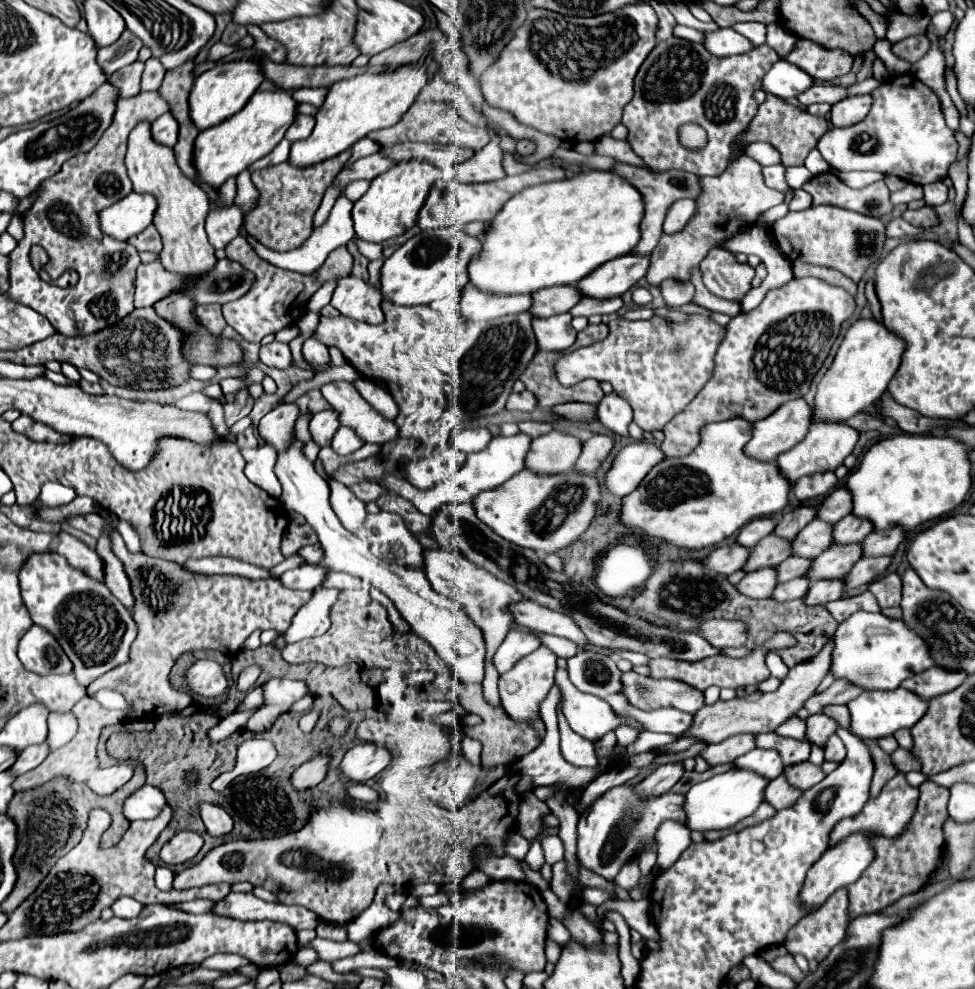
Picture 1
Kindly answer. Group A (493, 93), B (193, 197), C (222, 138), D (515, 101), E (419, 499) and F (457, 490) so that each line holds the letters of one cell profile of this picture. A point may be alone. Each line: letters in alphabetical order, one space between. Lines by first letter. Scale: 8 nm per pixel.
A D
B
C
E F

